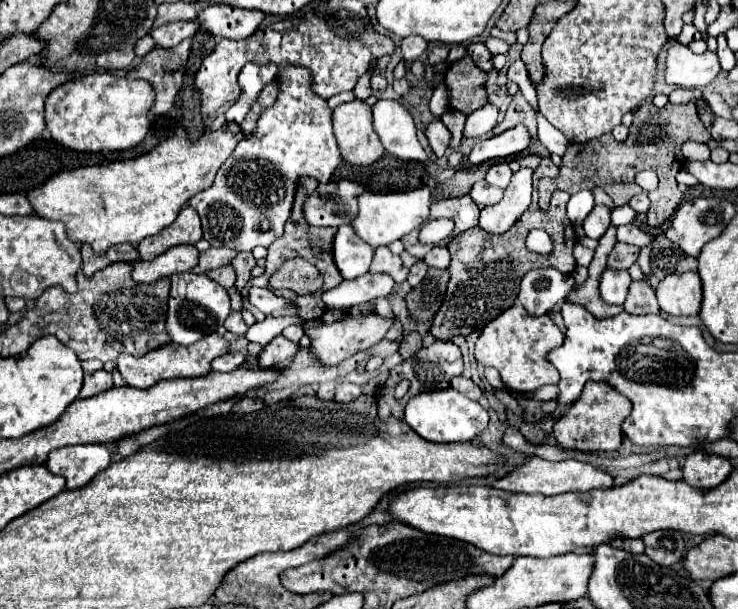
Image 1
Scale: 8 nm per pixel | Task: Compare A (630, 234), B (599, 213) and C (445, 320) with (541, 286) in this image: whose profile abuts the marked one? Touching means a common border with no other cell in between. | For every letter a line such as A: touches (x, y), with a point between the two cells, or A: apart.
A: apart
B: apart
C: touches (521, 279)

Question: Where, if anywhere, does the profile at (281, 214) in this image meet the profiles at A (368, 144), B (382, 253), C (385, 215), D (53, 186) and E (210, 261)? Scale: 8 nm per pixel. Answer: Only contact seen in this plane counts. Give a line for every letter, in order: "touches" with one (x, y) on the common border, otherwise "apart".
A: touches (336, 138)
B: apart
C: apart
D: touches (214, 178)
E: touches (224, 246)

